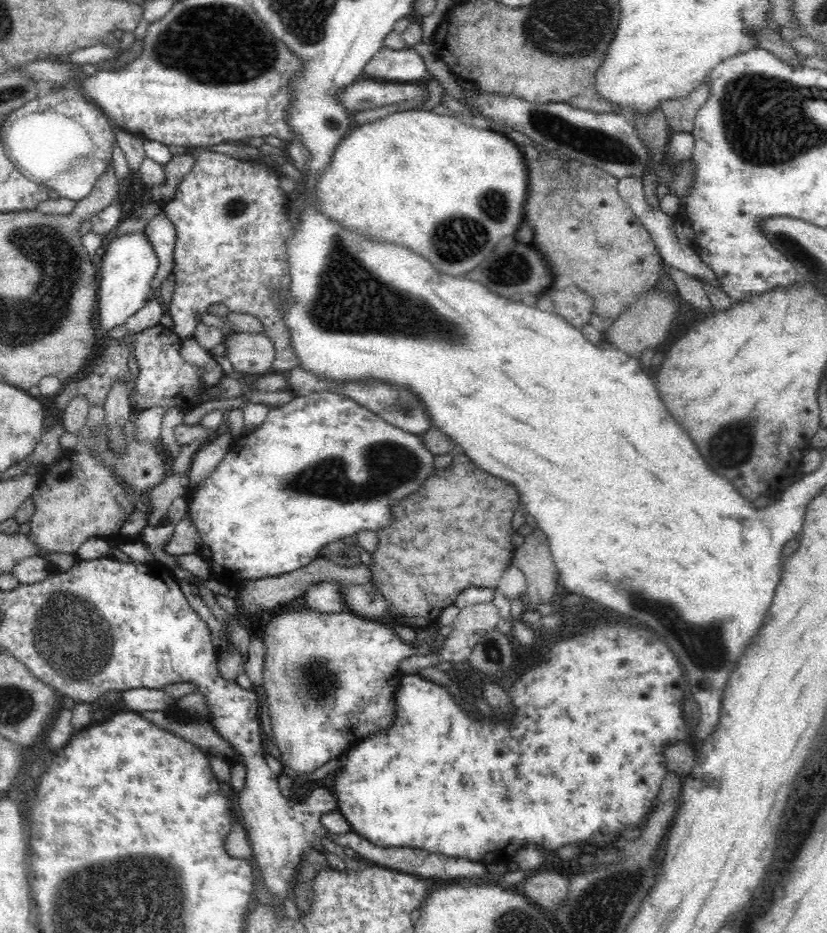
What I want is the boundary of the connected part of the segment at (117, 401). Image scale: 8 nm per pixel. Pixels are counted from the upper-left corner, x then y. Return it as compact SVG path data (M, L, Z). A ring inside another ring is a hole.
M116 380L112 386L110 386L110 392L106 396L105 413L107 423L111 428L111 442L114 447L118 447L118 451L124 445L124 439L122 437L122 429L119 424L126 419L128 413L131 412L129 406L129 391L125 380Z

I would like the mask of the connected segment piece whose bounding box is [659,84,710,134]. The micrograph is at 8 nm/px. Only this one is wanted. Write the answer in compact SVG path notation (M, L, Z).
M706 84L696 87L690 95L682 99L673 101L660 101L659 107L665 114L667 124L675 132L692 133L694 128L694 118L698 108L708 98L710 91L707 90Z

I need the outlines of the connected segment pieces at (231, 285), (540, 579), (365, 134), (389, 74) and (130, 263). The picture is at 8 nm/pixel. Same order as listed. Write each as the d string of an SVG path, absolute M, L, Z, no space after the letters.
M199 148L193 150L192 155L196 160L192 170L182 176L174 198L168 200L161 209L176 227L172 268L175 289L170 306L165 308L172 318L172 331L181 340L192 339L199 318L208 313L208 308L211 305L225 305L230 313L256 317L261 323L264 333L272 340L276 350L273 371L292 371L295 358L289 348L290 335L284 327L280 313L275 309L276 299L272 299L269 292L270 287L278 287L278 291L288 287L291 279L286 241L283 240L283 235L287 234L291 225L286 211L289 198L278 185L280 178L276 174L276 180L270 179L270 170L262 161L242 161L223 153Z
M538 526L524 537L523 544L514 549L511 564L526 576L528 600L531 609L540 602L549 602L556 592L557 570L546 534Z
M406 110L406 112L390 114L372 124L364 122L353 127L334 150L318 189L320 189L322 211L332 215L332 219L338 219L342 225L354 227L360 233L366 233L370 237L372 234L382 234L382 238L398 238L398 242L406 242L406 246L414 246L414 250L418 250L418 254L426 254L426 258L434 258L434 262L438 262L438 266L442 266L442 272L454 270L454 274L464 276L464 272L469 273L470 270L474 270L488 254L492 254L492 250L496 248L496 244L502 238L514 236L520 223L525 220L523 207L526 194L528 194L528 167L520 147L512 144L512 140L505 134L500 136L500 132L496 129L476 130L476 128L456 120L456 117L450 118L450 116L436 116L432 112Z
M385 45L366 63L365 77L382 82L417 83L427 74L422 55L414 48L390 50Z
M144 230L135 233L120 235L114 237L105 243L105 254L102 262L99 264L100 288L96 288L98 298L98 324L102 330L110 330L114 326L125 324L127 318L130 318L139 312L146 303L151 299L158 299L155 289L152 288L152 276L156 274L158 268L158 259L156 253L152 249L152 245L148 243Z

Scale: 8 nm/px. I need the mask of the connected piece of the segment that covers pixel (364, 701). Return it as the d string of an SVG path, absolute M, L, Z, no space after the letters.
M295 600L291 604L284 604L272 612L271 615L268 616L269 622L264 629L265 661L263 664L262 689L265 692L267 707L269 708L273 742L281 752L281 761L294 772L294 779L304 779L304 774L310 774L314 770L318 770L320 766L324 766L326 762L338 758L343 752L348 752L358 741L362 741L368 736L374 736L374 734L386 733L392 729L392 726L396 726L396 720L400 718L396 698L398 698L398 688L400 688L403 676L398 672L398 665L401 660L414 654L414 648L408 646L408 643L404 643L391 626L384 628L384 624L380 626L380 624L376 624L376 621L366 622L366 620L362 620L362 616L354 616L354 612L348 609L339 611L338 614L326 614L325 611L317 610L314 607L300 605L300 602Z

